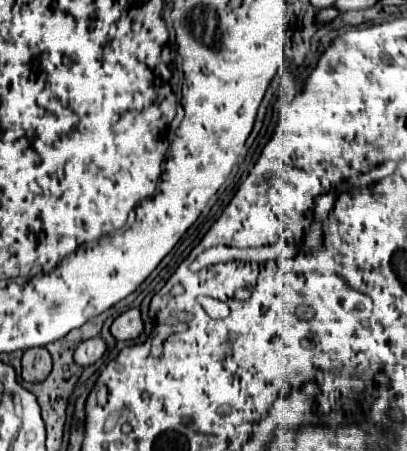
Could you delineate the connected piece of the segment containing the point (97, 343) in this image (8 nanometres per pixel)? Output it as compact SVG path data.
M100 336L90 338L82 344L78 344L78 348L74 350L74 362L80 366L90 366L104 354L104 350L106 350L106 344Z

